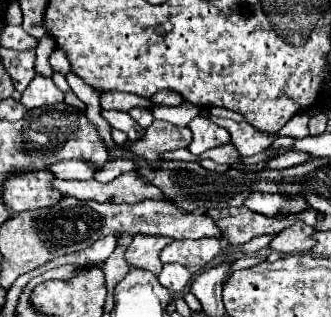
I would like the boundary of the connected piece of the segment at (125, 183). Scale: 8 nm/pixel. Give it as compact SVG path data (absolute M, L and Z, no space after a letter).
M134 172L122 174L108 184L102 184L98 180L86 180L86 182L54 180L54 188L82 200L116 202L116 204L136 204L136 202L142 202L144 198L154 198L154 200L164 198L156 186L142 182L142 178Z

